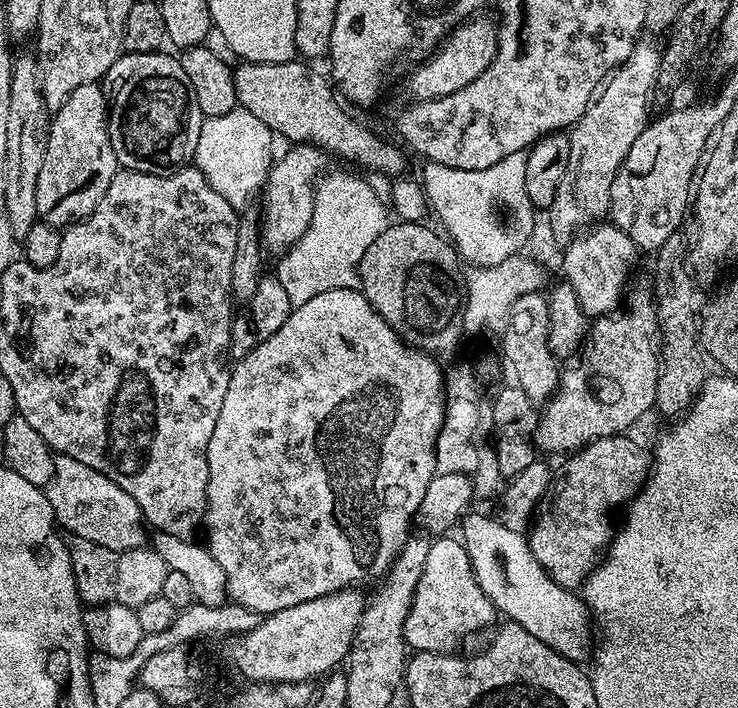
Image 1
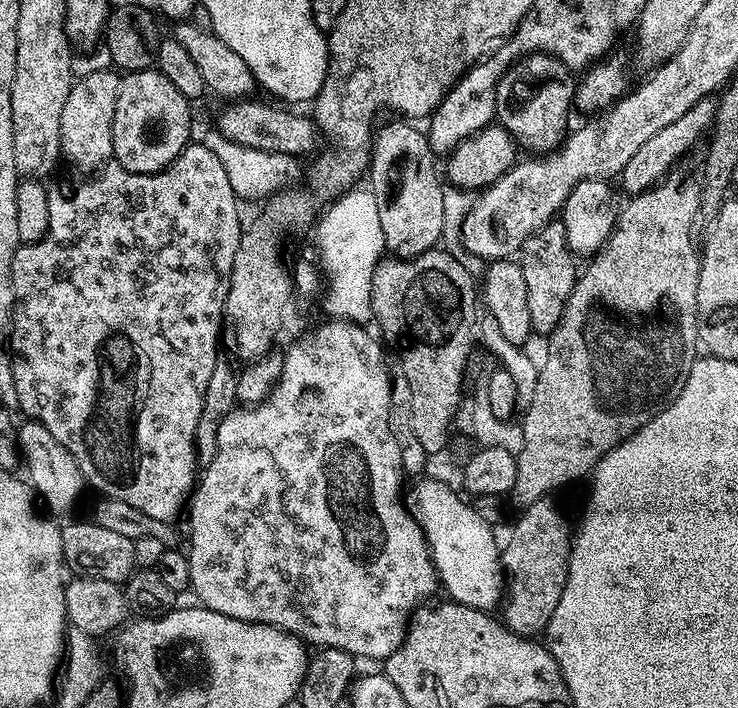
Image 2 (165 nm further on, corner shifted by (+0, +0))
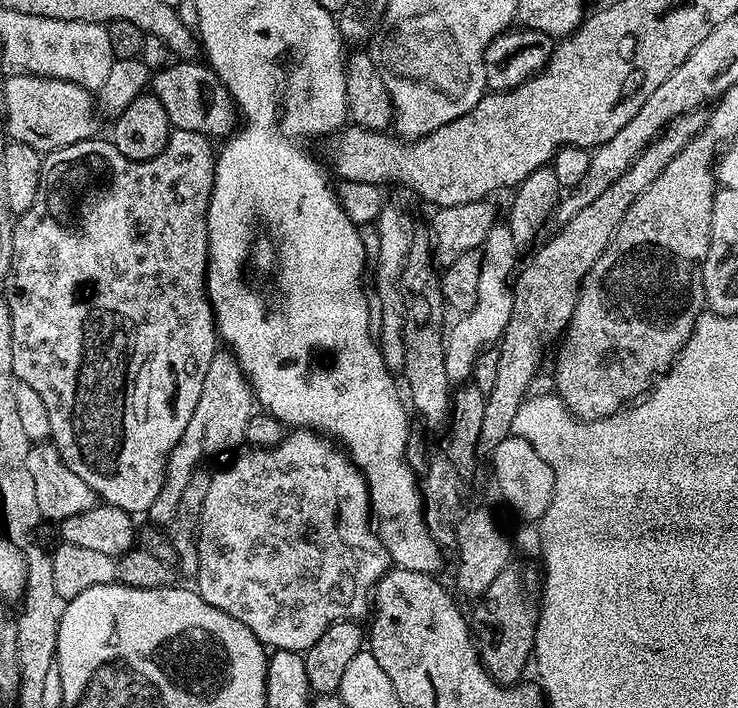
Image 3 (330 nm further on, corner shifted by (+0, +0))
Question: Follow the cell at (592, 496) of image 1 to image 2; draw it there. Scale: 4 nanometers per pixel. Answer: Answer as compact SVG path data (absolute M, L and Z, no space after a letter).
M551 499L529 504L516 520L508 545L503 545L500 563L506 577L506 599L503 601L502 623L512 632L529 638L543 633L548 625L568 573L568 553L572 547L573 525L560 512L552 512Z

